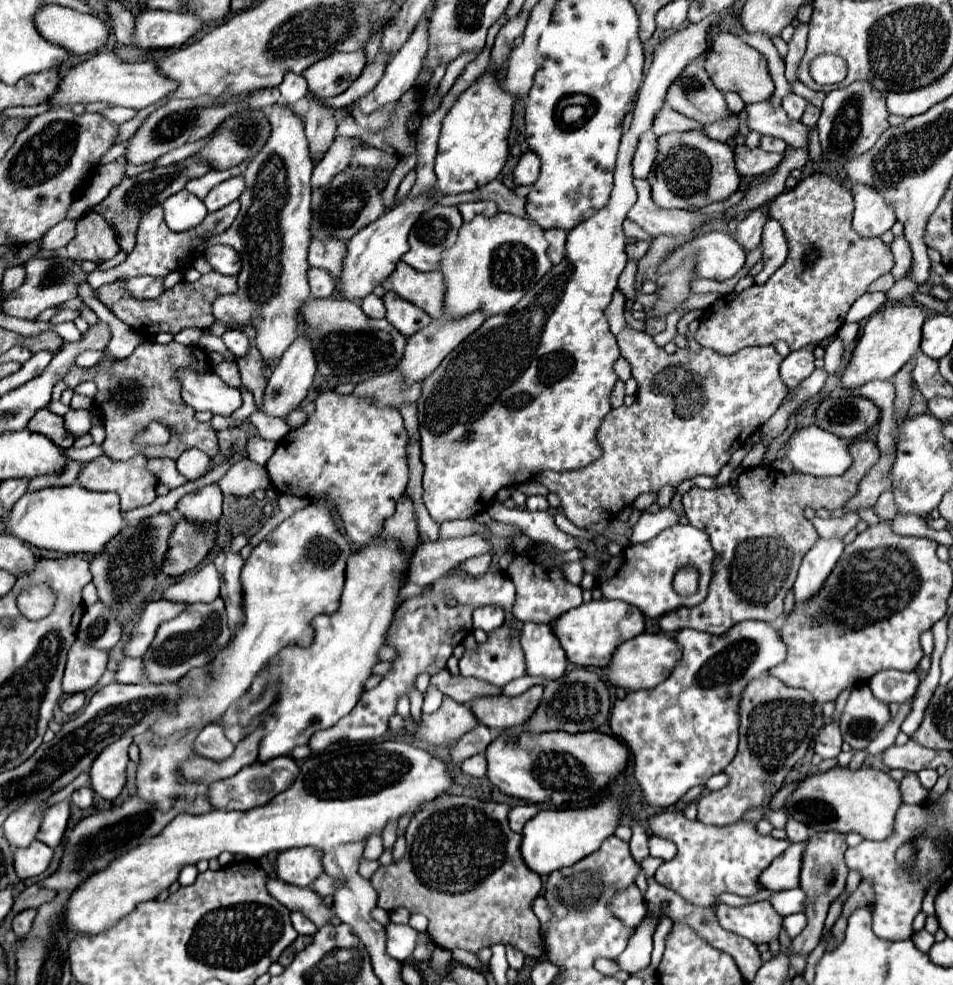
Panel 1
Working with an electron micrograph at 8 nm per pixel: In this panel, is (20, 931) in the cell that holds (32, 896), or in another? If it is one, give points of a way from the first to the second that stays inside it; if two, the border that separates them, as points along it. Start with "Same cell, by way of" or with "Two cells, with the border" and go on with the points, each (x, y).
Two cells, with the border (15, 914), (20, 913), (25, 909), (37, 910)

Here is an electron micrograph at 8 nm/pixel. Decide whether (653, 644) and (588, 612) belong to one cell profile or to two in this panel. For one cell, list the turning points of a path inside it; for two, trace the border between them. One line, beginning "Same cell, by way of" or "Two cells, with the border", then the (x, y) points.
Two cells, with the border (605, 669), (611, 662), (613, 651), (622, 642), (634, 639), (644, 632)

